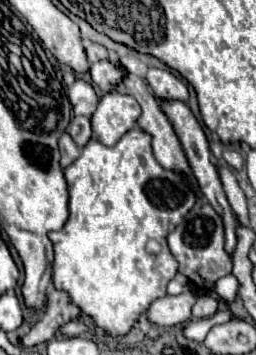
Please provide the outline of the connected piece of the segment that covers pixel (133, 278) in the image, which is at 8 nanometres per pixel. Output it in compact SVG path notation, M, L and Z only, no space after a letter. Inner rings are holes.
M132 128L130 132L126 132L114 146L104 146L100 144L98 140L90 140L76 162L72 162L66 170L64 170L64 178L66 178L66 184L68 184L68 192L70 192L70 202L68 202L68 210L70 210L70 216L68 216L68 222L64 224L62 230L58 232L50 232L50 240L54 244L54 276L52 276L52 282L54 282L54 288L58 290L64 290L68 296L70 296L70 302L74 306L80 308L80 312L88 318L92 318L92 322L102 328L108 336L112 338L122 338L126 336L132 326L136 324L136 320L140 318L142 312L148 310L148 306L156 300L156 298L162 298L166 296L166 284L176 276L178 272L178 264L174 260L174 256L170 254L168 246L166 246L166 236L176 228L176 224L180 224L184 220L184 216L188 214L188 210L196 204L196 194L192 192L192 188L184 182L184 178L176 172L170 172L170 170L164 170L158 160L154 158L152 154L152 146L150 146L150 136L146 132L142 132L140 128ZM150 240L158 240L162 250L158 254L150 254Z

